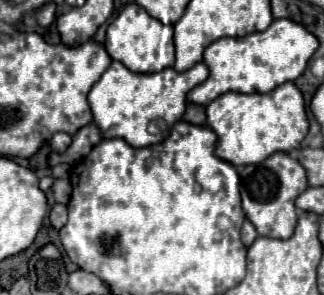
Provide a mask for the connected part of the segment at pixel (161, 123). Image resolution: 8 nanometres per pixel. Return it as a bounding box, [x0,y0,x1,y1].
[88,62,210,148]

